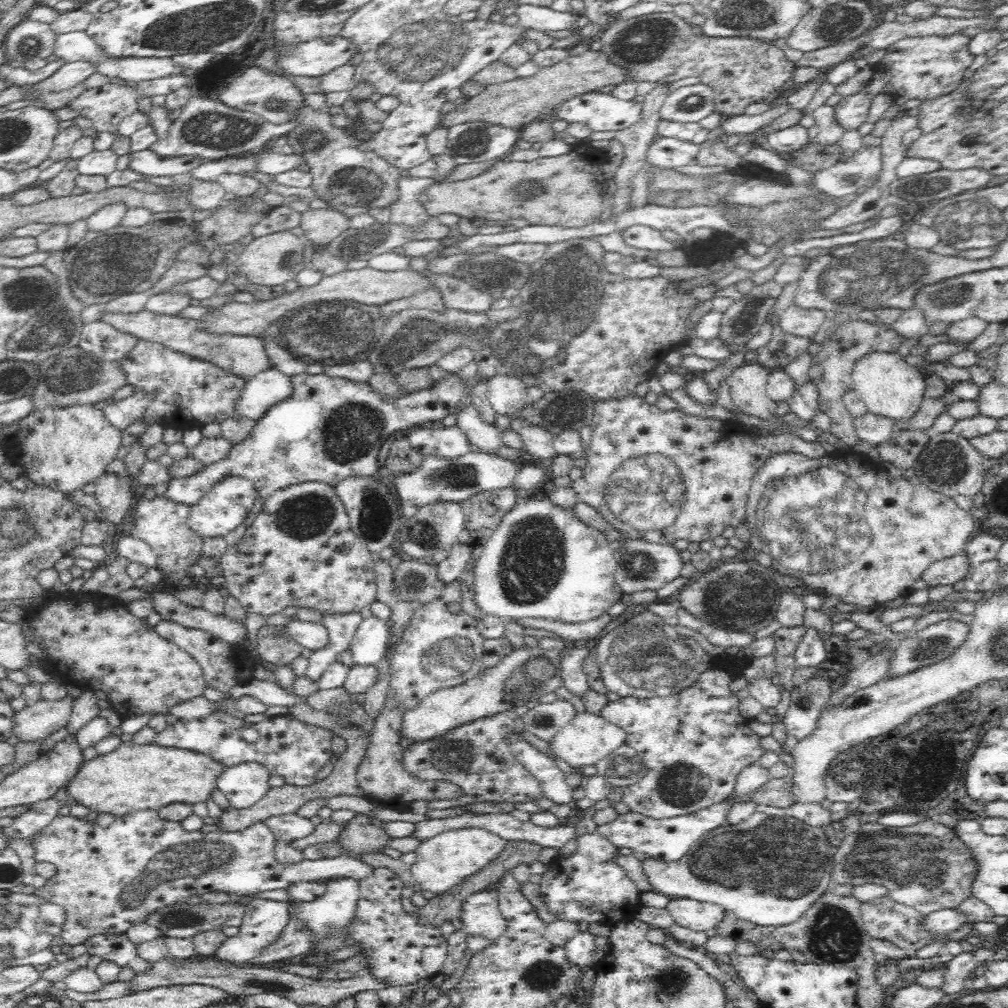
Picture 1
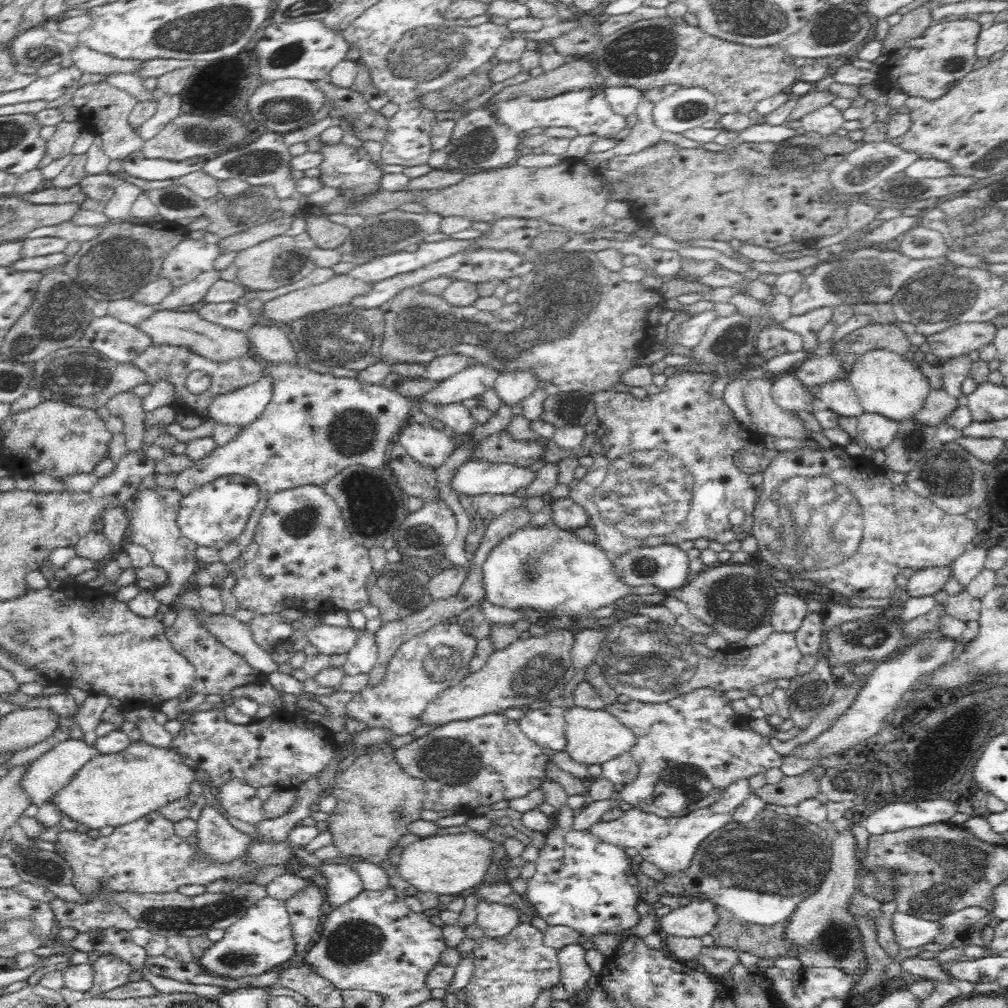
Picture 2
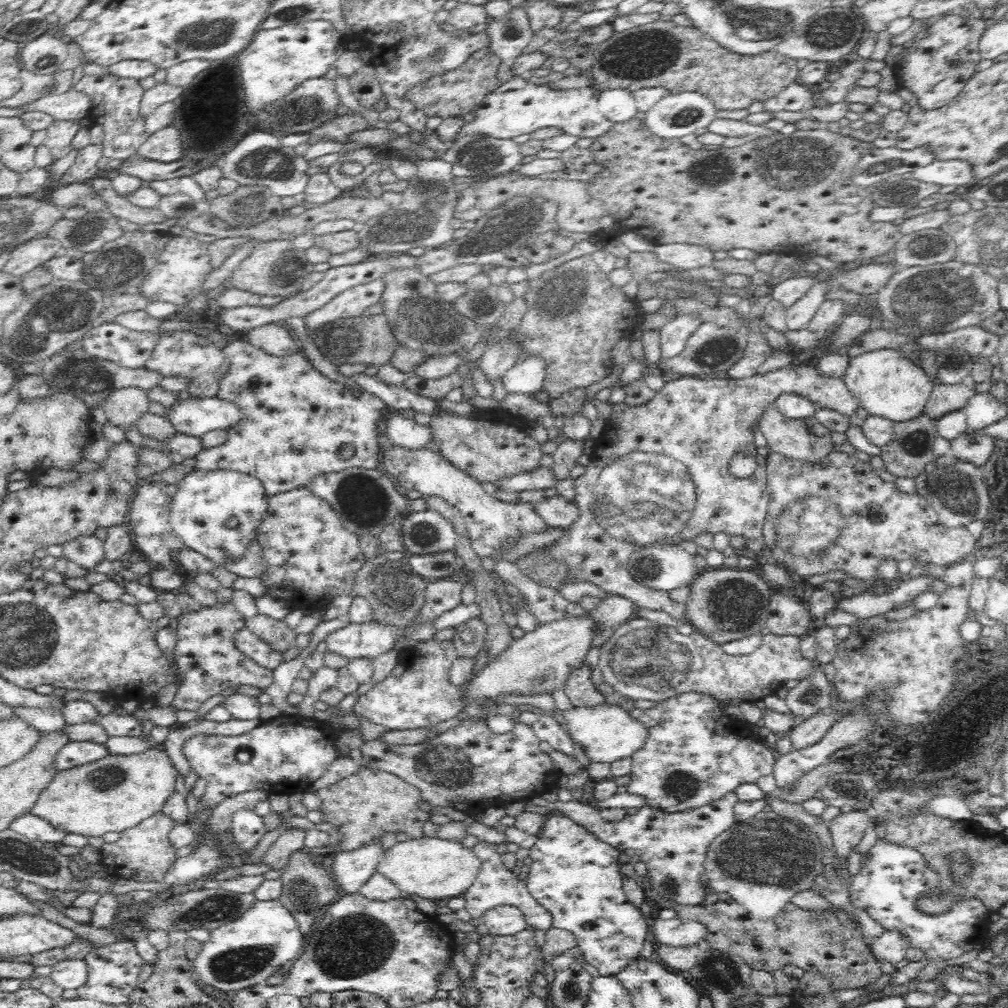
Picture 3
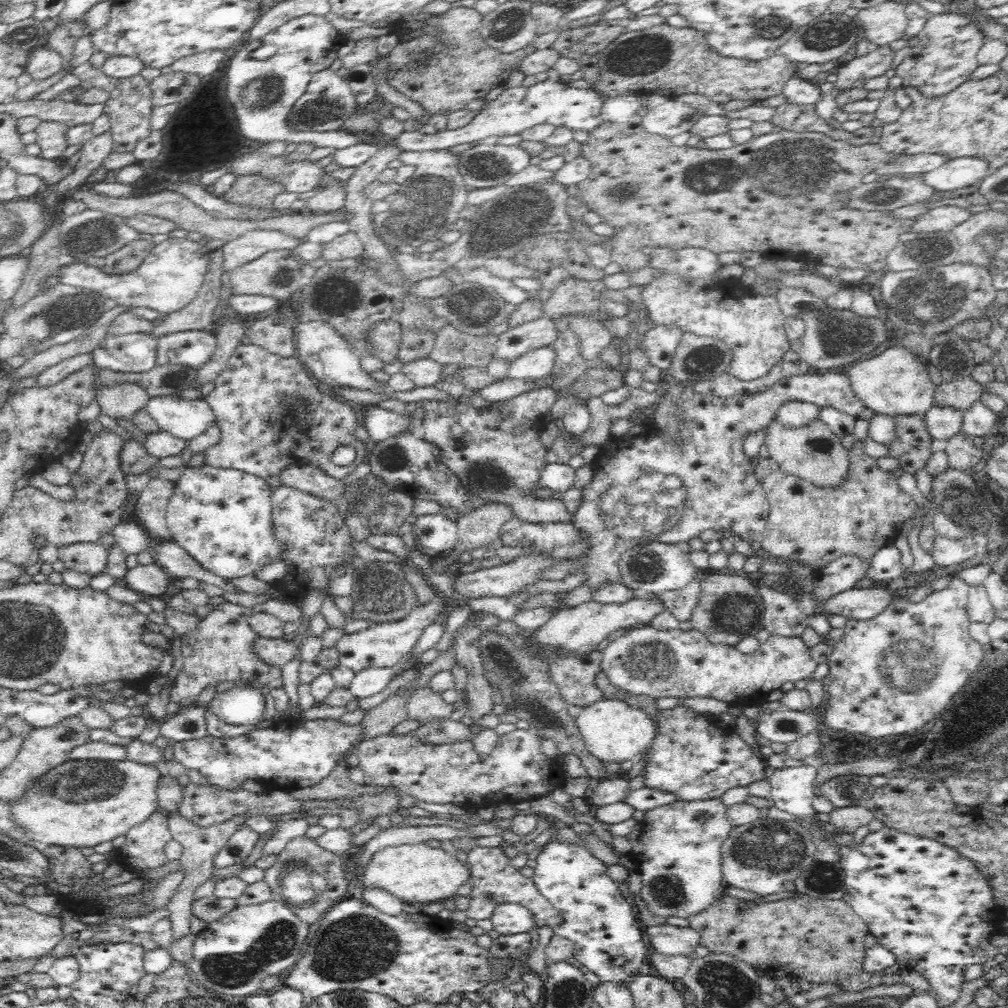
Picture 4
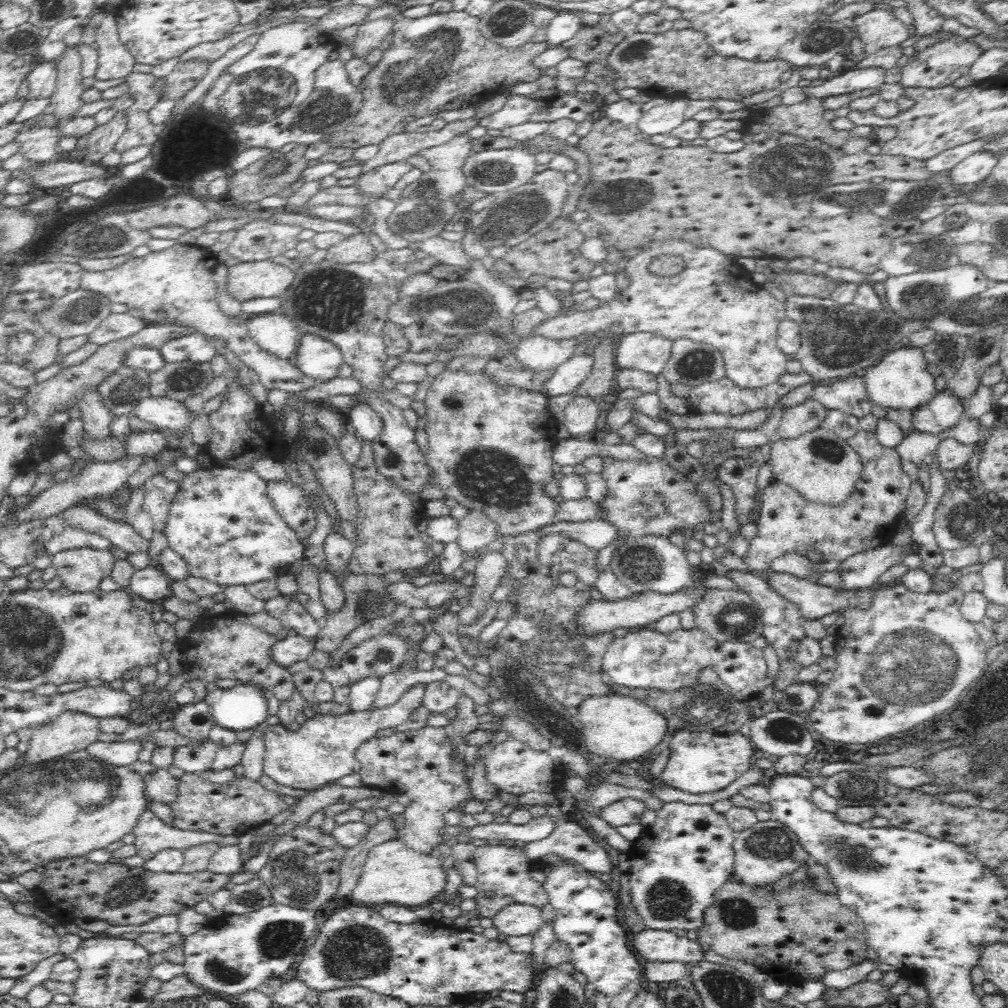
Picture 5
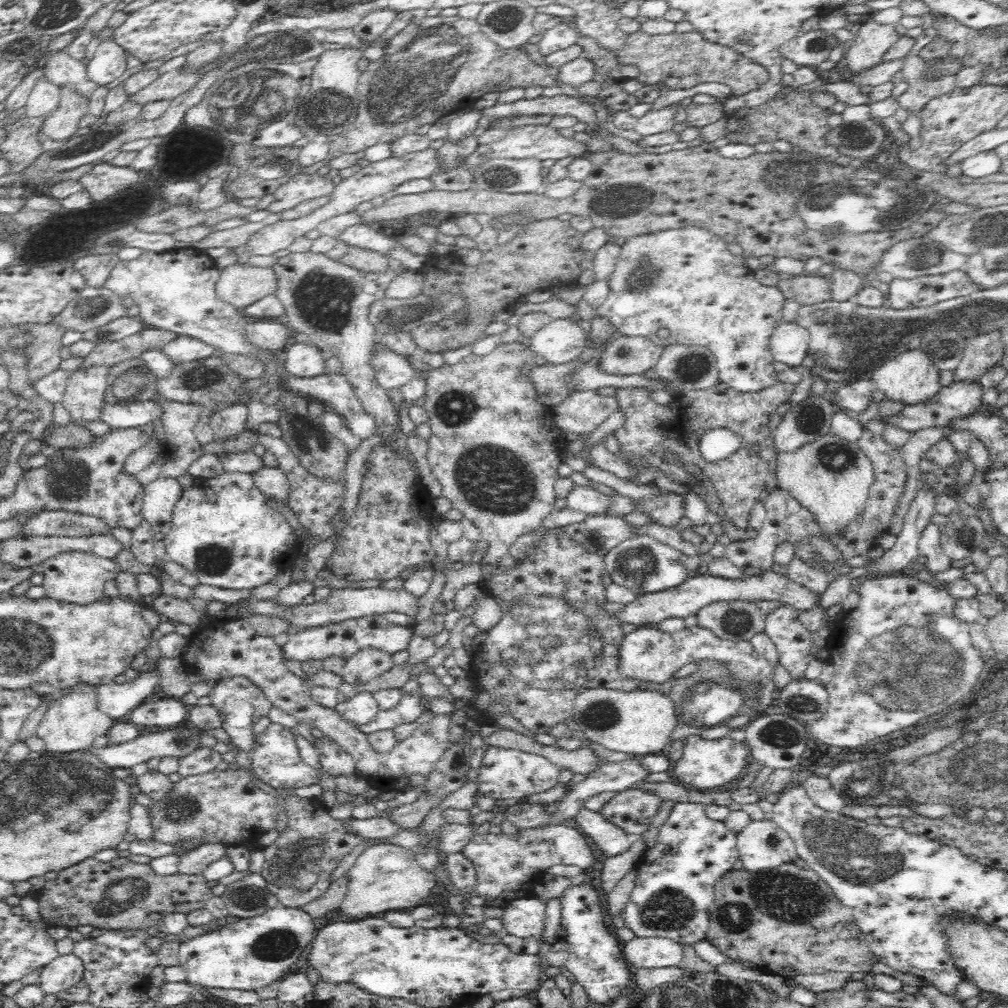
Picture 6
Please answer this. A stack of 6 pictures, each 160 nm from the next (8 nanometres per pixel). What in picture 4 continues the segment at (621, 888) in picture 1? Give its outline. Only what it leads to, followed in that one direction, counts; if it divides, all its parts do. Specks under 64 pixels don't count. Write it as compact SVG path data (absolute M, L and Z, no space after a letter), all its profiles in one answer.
M554 839L553 841L548 841L543 846L543 852L537 856L537 863L534 867L534 873L531 876L531 879L535 882L535 886L537 886L540 894L550 901L550 904L558 911L558 914L561 916L560 924L558 926L552 927L553 934L564 937L573 942L572 955L578 962L580 962L582 967L598 976L601 982L614 982L615 984L626 984L626 980L628 980L632 974L636 974L638 972L640 966L642 966L642 962L644 962L645 959L648 959L648 957L646 957L646 946L642 941L642 932L640 931L640 925L642 923L638 919L635 905L631 901L626 900L622 893L620 893L615 881L606 875L606 865L602 863L602 861L596 859L590 853L590 851L588 849L584 849L584 847L568 845L566 843L562 843L562 841L558 841L558 839Z

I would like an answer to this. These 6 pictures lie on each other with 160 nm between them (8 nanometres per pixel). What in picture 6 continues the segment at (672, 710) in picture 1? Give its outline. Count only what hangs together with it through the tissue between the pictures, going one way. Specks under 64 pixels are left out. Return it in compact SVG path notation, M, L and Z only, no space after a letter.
M700 733L691 734L685 740L683 757L673 762L670 770L678 784L706 792L723 789L746 773L750 756L744 742L736 741L729 735L715 740L705 740L700 737Z

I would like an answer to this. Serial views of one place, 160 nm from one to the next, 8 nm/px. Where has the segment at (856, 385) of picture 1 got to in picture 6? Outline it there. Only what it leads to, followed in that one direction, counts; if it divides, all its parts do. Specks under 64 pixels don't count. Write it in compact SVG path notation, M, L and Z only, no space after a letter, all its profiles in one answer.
M922 350L912 352L900 352L895 359L890 359L873 372L873 387L882 390L889 400L900 401L905 405L913 405L924 402L940 392L940 371L930 362L926 353Z

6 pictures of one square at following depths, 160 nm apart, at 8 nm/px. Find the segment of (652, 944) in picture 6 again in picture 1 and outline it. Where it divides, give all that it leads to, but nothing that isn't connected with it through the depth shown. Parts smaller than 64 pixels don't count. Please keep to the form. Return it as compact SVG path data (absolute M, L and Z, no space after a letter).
M671 898L665 909L674 923L696 932L715 928L725 914L721 906L689 898Z

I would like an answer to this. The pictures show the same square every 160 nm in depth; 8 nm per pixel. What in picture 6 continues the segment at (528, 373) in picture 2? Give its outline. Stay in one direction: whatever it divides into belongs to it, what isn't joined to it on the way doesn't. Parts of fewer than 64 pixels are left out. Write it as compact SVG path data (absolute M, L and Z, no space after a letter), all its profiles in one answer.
M577 317L560 318L542 326L527 339L536 354L552 365L574 361L588 345L588 329Z

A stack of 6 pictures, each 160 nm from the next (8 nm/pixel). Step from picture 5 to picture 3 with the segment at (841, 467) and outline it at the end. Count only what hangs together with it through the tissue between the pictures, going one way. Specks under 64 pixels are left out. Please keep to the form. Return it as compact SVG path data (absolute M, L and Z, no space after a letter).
M776 406L768 407L763 412L758 426L766 437L770 451L809 465L826 458L826 455L834 450L834 445L836 444L832 439L832 435L830 435L831 430L813 416L799 419L786 418L778 411Z

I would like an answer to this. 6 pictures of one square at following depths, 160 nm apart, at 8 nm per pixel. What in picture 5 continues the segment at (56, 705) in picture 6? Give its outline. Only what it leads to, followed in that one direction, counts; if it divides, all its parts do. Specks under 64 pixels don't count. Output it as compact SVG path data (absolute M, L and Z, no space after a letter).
M66 710L54 720L30 729L31 741L23 754L27 762L42 762L88 748L98 740L99 718Z

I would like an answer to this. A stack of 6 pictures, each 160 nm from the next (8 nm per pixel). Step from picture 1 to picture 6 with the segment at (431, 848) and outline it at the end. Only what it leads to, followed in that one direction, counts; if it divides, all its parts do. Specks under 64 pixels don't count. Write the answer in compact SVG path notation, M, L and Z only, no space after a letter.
M378 843L365 848L345 876L348 879L346 896L344 896L344 900L340 902L340 906L336 908L336 911L344 916L344 918L354 921L382 914L384 910L386 912L388 910L404 910L404 908L414 908L415 906L424 904L425 898L431 896L430 892L432 892L435 882L434 873L422 869L416 862L412 851L408 851L406 848L400 845L393 845L392 843Z

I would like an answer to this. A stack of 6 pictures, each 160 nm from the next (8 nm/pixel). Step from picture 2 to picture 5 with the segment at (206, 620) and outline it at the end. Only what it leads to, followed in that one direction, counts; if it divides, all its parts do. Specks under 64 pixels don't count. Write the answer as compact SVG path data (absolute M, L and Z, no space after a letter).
M289 633L284 640L280 640L274 650L272 658L280 666L290 666L294 662L305 661L312 652L316 652L317 638L308 639Z

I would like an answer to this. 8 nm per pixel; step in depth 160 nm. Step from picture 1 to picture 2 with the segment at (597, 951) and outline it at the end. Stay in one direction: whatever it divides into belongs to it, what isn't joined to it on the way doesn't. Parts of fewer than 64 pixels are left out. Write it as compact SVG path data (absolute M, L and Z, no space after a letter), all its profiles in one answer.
M569 944L558 951L558 967L560 967L561 982L570 998L580 999L582 992L588 986L588 980L593 975L584 954L586 945Z

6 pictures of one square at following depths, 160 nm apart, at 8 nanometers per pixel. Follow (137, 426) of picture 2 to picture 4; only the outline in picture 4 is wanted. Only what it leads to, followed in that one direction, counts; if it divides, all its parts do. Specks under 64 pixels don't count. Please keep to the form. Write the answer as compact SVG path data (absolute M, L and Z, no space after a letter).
M118 382L101 386L95 394L100 410L110 418L130 419L138 410L145 408L149 396L146 390L135 382Z

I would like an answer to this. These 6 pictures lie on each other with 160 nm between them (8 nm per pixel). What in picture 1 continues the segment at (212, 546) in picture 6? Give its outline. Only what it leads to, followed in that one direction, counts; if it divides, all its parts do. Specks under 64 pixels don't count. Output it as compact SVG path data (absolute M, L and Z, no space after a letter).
M228 477L217 482L206 492L197 504L191 507L187 526L203 540L206 538L223 538L241 526L248 514L252 512L258 493L251 480L242 477Z

